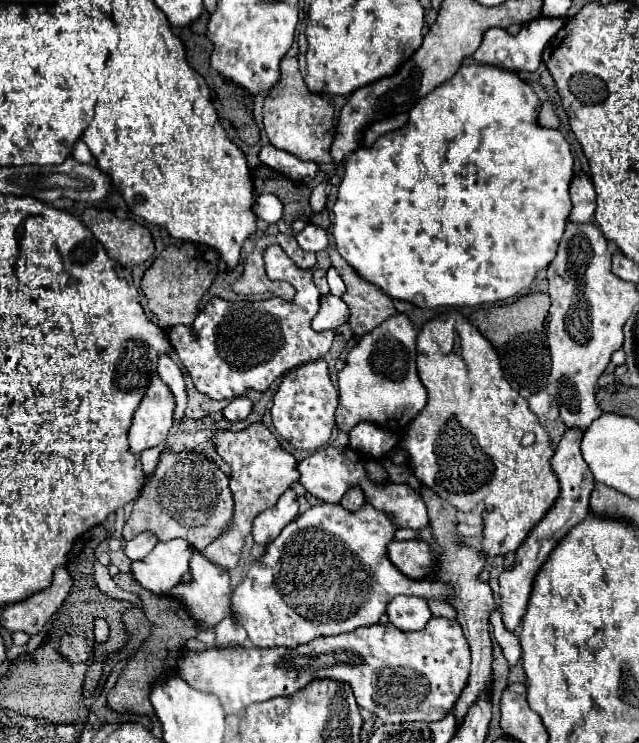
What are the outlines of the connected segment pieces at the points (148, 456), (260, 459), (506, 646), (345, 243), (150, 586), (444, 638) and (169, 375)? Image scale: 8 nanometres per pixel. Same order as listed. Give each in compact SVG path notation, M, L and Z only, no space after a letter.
M164 444L154 446L154 448L150 448L150 450L144 450L144 452L140 454L142 470L144 470L144 474L146 474L146 476L150 476L150 474L154 472L154 468L156 468L156 464L158 464L158 456L160 456L162 448L164 448Z
M254 422L248 428L240 432L228 432L228 430L216 430L212 434L212 442L216 446L216 452L224 462L230 464L230 490L234 498L234 518L210 546L202 550L202 554L222 570L230 572L238 566L242 558L244 538L252 532L254 518L272 508L278 498L300 478L296 470L296 460L290 452L280 448L280 442L274 438L274 434L262 424Z
M494 610L490 612L490 626L492 626L492 632L494 632L494 638L496 642L502 646L504 650L504 656L508 660L510 666L516 666L520 662L520 640L514 636L514 634L508 634L504 630L504 624L500 620L500 612Z
M488 64L462 66L456 76L434 88L430 96L424 96L412 110L406 126L398 132L382 134L370 148L358 148L346 158L346 172L338 188L338 200L334 204L334 240L340 256L368 282L376 284L394 300L412 302L418 308L438 306L476 306L484 302L500 302L518 296L520 290L528 288L536 274L544 270L556 256L562 240L568 214L572 210L570 182L574 178L574 158L570 144L558 130L550 130L538 124L540 100L536 92L520 80L516 72L502 70Z
M176 538L158 542L156 548L146 556L146 560L132 564L132 574L146 590L168 594L190 570L192 554L194 546L188 540Z
M432 618L424 630L402 632L392 624L372 624L366 628L356 628L348 634L338 634L330 638L314 638L312 642L298 648L208 648L204 652L188 652L178 660L178 672L184 682L192 688L218 696L226 716L240 718L250 704L264 702L278 696L292 696L308 680L332 678L348 682L354 690L360 708L376 714L384 724L400 722L438 722L448 712L452 712L466 680L470 676L470 648L456 620Z
M158 356L158 374L176 396L174 420L180 420L186 410L186 382L182 376L182 368L170 356Z

